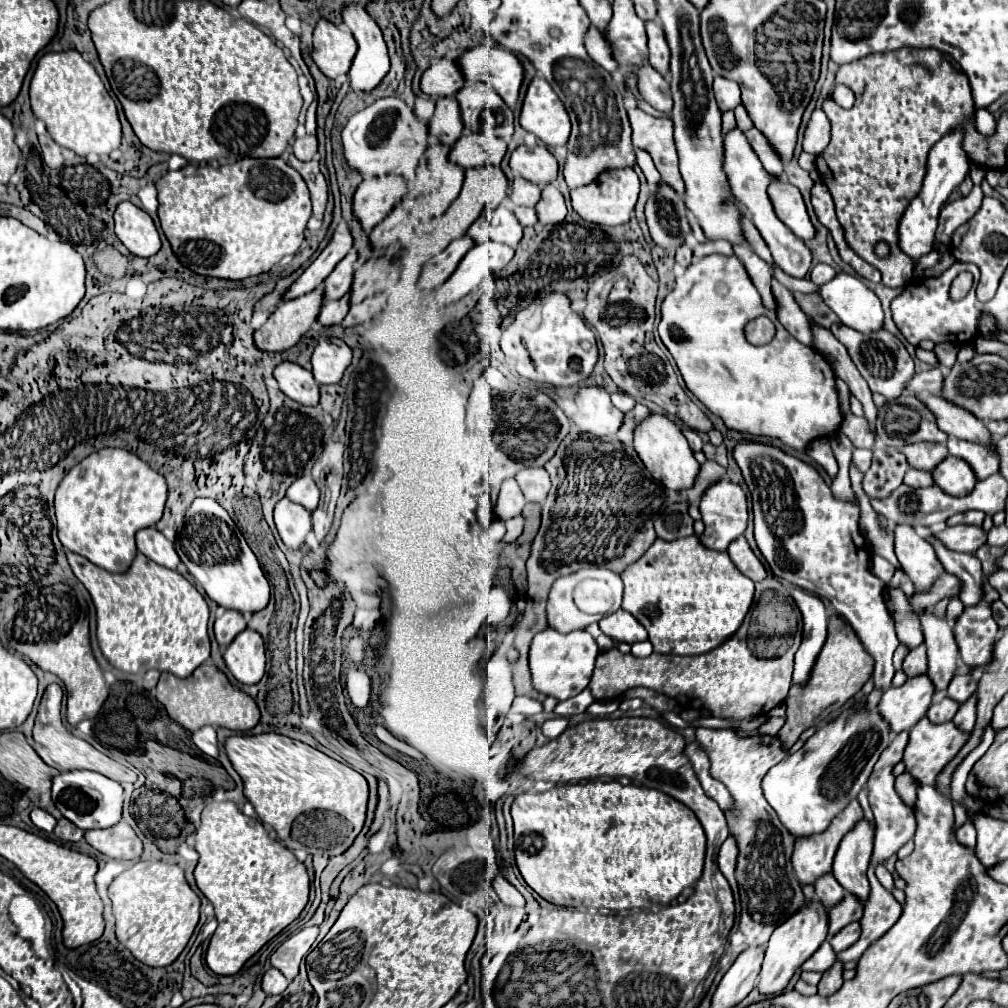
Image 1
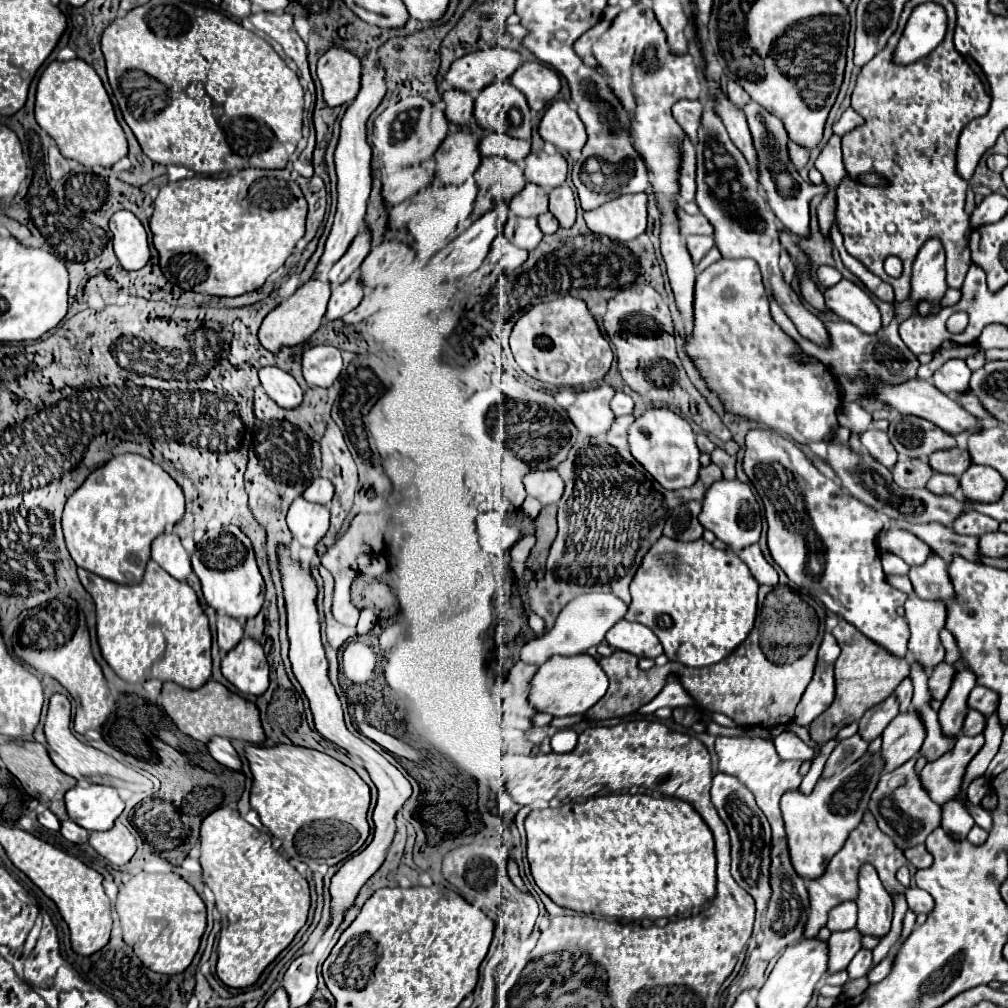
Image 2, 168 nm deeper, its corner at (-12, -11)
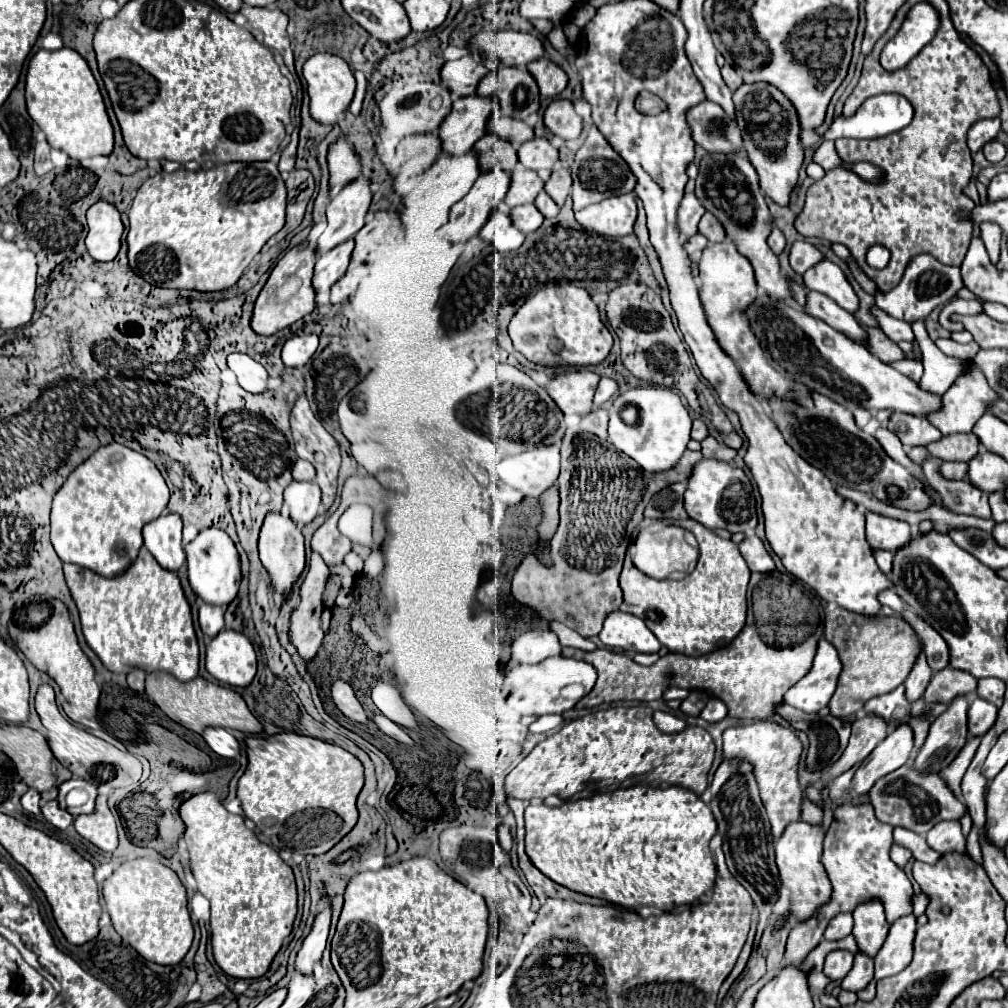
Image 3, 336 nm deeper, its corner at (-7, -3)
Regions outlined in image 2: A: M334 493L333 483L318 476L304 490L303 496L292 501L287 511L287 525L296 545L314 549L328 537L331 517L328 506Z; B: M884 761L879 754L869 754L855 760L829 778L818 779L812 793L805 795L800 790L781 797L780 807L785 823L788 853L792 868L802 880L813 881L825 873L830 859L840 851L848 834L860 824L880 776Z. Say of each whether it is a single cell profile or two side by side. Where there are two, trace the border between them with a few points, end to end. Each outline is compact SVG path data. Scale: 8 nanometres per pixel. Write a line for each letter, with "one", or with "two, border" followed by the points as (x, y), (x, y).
A: two, border (302, 498), (319, 502), (327, 507)
B: one

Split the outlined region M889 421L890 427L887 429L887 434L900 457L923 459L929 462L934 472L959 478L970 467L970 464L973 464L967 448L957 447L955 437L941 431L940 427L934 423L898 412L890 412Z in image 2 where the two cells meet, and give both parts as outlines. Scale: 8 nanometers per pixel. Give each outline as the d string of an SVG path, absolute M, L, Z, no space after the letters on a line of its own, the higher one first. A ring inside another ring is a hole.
M890 412L889 421L887 434L900 457L929 462L935 451L957 447L954 436L920 417Z
M954 447L953 449L935 451L929 457L929 465L934 472L953 475L961 478L966 469L973 464L969 458L967 448Z

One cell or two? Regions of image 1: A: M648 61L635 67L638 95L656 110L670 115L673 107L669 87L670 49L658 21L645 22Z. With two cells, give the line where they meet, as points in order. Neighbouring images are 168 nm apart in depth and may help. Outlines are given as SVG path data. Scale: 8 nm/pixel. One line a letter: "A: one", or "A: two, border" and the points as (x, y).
A: two, border (646, 63), (657, 71), (667, 79)

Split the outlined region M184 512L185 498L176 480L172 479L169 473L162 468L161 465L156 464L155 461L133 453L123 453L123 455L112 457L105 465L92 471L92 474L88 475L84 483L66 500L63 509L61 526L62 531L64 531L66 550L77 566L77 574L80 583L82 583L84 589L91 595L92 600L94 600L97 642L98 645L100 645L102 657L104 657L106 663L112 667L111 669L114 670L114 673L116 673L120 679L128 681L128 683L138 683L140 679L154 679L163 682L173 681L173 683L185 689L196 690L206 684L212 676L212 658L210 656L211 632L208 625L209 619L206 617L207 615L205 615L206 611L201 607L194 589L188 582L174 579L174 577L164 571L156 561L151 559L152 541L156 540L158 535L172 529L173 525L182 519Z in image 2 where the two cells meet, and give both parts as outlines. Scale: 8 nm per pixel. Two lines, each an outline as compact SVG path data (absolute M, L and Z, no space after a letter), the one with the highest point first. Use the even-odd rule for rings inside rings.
M123 453L92 471L66 500L61 521L66 550L77 568L86 569L113 583L134 585L143 579L147 561L151 559L152 541L172 529L184 512L183 491L161 465L147 457Z
M147 561L140 583L122 585L77 568L78 579L94 600L97 642L114 673L128 681L173 681L196 690L212 676L211 632L206 611L186 581L174 579L156 561Z

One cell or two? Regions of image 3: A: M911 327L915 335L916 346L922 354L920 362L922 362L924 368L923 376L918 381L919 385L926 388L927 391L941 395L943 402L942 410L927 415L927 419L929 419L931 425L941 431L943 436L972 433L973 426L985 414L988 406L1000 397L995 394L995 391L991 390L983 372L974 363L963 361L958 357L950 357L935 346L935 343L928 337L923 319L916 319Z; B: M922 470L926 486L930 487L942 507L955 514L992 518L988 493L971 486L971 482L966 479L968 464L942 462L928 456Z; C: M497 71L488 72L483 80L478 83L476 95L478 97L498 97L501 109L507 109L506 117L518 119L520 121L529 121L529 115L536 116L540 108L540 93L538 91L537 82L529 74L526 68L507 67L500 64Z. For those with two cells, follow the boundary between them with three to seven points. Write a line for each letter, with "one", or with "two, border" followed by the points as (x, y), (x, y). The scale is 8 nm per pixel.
A: two, border (968, 362), (962, 373), (942, 396)
B: two, border (941, 461), (937, 471), (944, 478), (965, 479)
C: one

